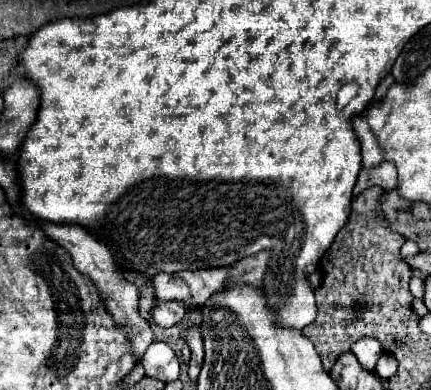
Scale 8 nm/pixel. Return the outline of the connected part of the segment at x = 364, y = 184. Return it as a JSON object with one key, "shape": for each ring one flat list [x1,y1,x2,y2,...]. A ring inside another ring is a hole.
{"shape":[[380,162,374,168,362,168,358,174,358,182,354,188,354,196,358,196,362,190,370,186,380,186,382,190,392,190,396,188,398,182,398,172,392,162]]}

